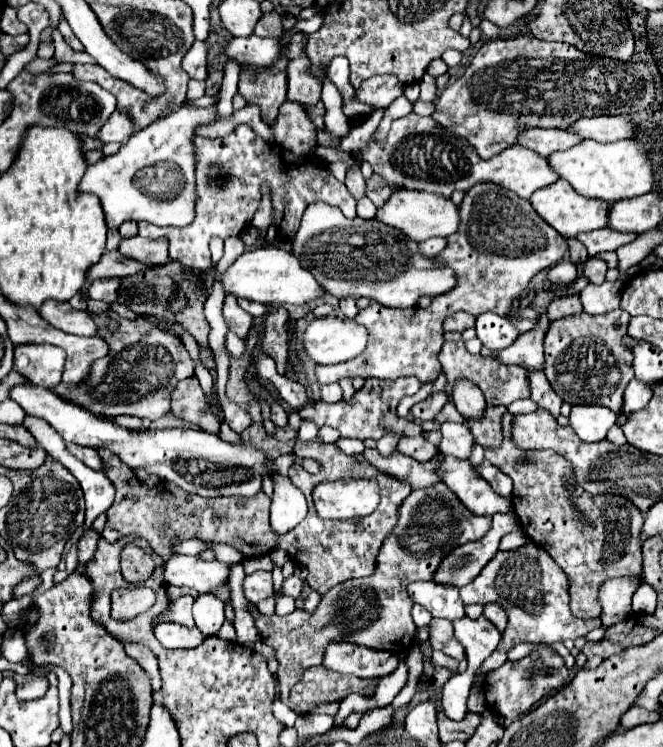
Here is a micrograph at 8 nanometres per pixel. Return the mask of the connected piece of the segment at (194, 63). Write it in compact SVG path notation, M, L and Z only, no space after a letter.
M196 41L190 51L186 53L182 61L182 69L190 75L190 79L206 79L208 69L206 69L206 55L208 55L208 45L204 41Z

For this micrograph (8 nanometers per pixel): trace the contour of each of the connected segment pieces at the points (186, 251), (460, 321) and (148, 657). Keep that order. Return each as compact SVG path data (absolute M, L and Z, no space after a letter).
M238 125L230 135L220 139L194 137L196 147L196 217L186 227L158 227L152 223L138 223L140 237L168 237L170 239L170 259L182 263L184 267L208 269L210 267L210 249L208 243L212 237L232 237L240 235L254 217L254 211L260 205L260 185L266 183L274 201L274 225L282 227L282 239L294 239L300 219L310 203L326 201L338 205L346 217L356 217L356 199L348 193L346 185L340 183L324 165L324 171L300 171L304 163L320 165L316 155L306 155L298 159L288 151L282 151L276 143L266 143L260 139L250 125Z
M460 311L460 313L456 313L456 315L450 315L450 317L444 321L444 331L460 331L460 333L462 333L464 329L474 327L474 321L476 321L474 315Z
M124 643L124 651L132 657L132 659L138 659L138 663L142 667L146 667L146 673L150 675L152 679L152 689L154 691L160 691L160 671L158 667L158 661L154 654L144 645L136 645L136 643Z

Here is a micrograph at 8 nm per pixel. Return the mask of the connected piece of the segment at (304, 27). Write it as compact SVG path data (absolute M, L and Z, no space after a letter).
M318 12L312 20L298 20L296 23L296 27L292 29L292 33L296 33L296 31L304 32L304 33L313 33L318 31L323 23L323 16L321 12Z

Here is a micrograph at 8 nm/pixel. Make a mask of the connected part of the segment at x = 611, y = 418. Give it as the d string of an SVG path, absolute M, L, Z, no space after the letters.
M574 405L570 413L570 427L588 443L606 439L606 433L616 423L618 415L600 405Z

